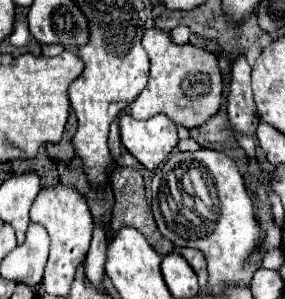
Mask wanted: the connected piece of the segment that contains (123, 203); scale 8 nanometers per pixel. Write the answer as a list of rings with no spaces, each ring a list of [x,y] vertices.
[[[117,168],[111,178],[111,188],[115,194],[111,230],[117,232],[123,226],[133,226],[147,238],[155,252],[159,252],[161,256],[171,254],[175,246],[157,230],[145,198],[145,182],[141,178],[141,172],[135,168]]]

